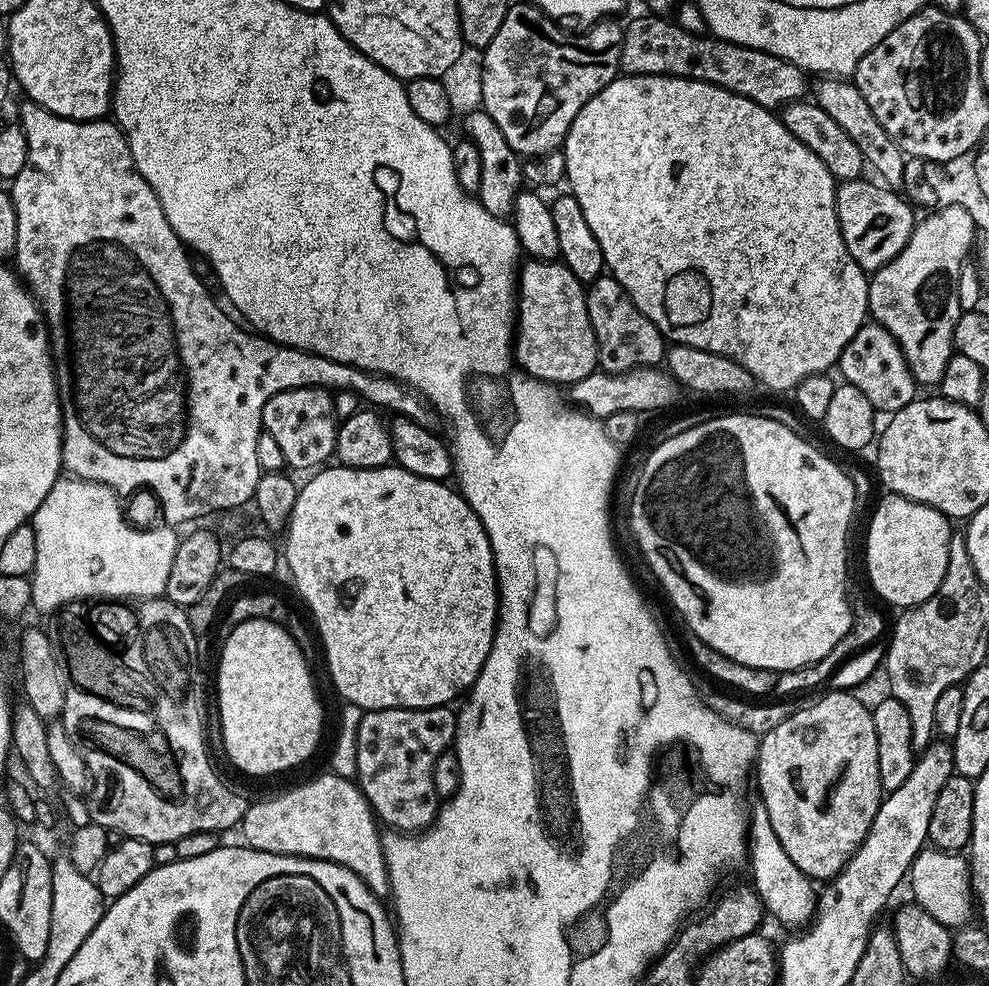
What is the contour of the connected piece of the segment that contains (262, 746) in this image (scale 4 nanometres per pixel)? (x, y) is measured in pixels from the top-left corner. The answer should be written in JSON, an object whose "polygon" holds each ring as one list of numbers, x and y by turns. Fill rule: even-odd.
{"polygon":[[262,618,247,620,241,624,232,624,232,633,224,640,220,648,220,669,216,672,216,688,220,691,220,732,224,735,224,752,232,759,236,768,241,768,248,776,272,776,275,772,284,772,287,768,296,768,303,760,308,760,320,744,320,731,324,728,324,708,320,705,320,696,316,693,316,684,312,681,312,672,308,669,308,660,300,649,300,644,287,631,285,625,275,624]]}

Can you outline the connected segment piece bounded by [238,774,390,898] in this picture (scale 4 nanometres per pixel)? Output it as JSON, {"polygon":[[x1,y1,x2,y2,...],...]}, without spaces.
{"polygon":[[327,774,317,780,308,780,281,796,272,796,269,800,249,803,244,811,244,818,238,825,238,832,244,835,243,843,249,848,270,854,283,856,305,856,311,860,329,860,335,864,346,866,366,882,366,886,381,898,389,895,388,867,384,861,384,847,380,841,382,835,378,821,368,799,360,790,360,785,349,777]]}

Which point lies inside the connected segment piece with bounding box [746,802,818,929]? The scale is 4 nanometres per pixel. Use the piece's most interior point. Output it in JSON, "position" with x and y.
{"position":[787,895]}

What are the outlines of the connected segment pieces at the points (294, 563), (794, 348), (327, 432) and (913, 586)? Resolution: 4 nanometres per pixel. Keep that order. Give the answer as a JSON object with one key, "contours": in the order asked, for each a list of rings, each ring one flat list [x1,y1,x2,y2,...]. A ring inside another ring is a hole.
{"contours":[[[324,466,309,478,305,484,299,485,296,501,294,502,294,510,292,517,288,519,288,527,283,533,284,548,282,544,282,560,286,565,288,563,288,572,292,575,292,580,296,583,296,588,300,591,300,596,304,599,306,607,312,611,312,616,316,619,316,628,320,631,320,640,324,643,324,656,328,659,328,672,332,675,332,684,340,691,341,701,356,704,361,710,375,710,378,708,443,708,451,705,455,696,463,697,465,693,471,689,472,683,478,678,478,674,482,670,482,666,486,662,486,658,492,649,494,642,494,634,496,633,496,622,500,610,500,589,496,587,496,567,494,566,494,554,490,546,490,538,486,534,486,530,482,526,482,522,478,518,478,514,474,514,474,510,468,505,463,496,455,487,447,488,447,483,431,480,430,478,422,478,418,474,414,474,410,470,399,466,385,466,383,468,346,468,343,466]],[[620,74,616,79,611,80,605,88,598,90,598,94,594,94,594,98,590,98,590,102,586,102,586,106,582,106,582,110,578,110,562,145,562,172,568,175,569,186,567,187,582,208,586,223,590,225,590,234,594,234,594,238,598,238,598,246,602,246,605,269,623,286,626,294,634,302,634,306,638,306,638,310,642,310,642,314,646,314,646,318,650,318,650,322,654,322,654,326,658,326,660,333,673,345,694,346,707,352,729,356,732,360,739,360,742,366,746,366,746,370,750,370,753,381,757,385,765,384,766,387,773,388,776,392,784,392,787,388,788,391,795,389,796,385,801,384,806,378,835,369,842,350,846,350,850,338,854,338,854,334,858,334,858,330,866,322,866,317,869,315,869,277,858,266,858,262,854,262,854,258,850,258,850,250,846,250,846,242,842,238,842,230,838,226,838,214,836,213,838,181,830,174,830,170,826,170,826,166,822,162,822,158,818,158,818,154,814,154,806,146,802,146,802,142,798,142,798,138,794,138,794,134,790,134,790,130,786,130,779,115,771,108,763,108,758,102,754,102,750,98,742,98,717,84,707,84,687,76,625,76]],[[295,388,274,394,274,398,266,402,262,410,263,431,278,442,289,469,316,470,333,459,338,421,332,397,333,393,327,388]],[[888,492,876,504,872,517,868,520,868,537,864,540,864,560,868,563,868,580,872,588,896,610,913,608,915,604,926,602,938,590,946,574,946,558,950,558,950,542,954,535,949,517,922,502]]]}

